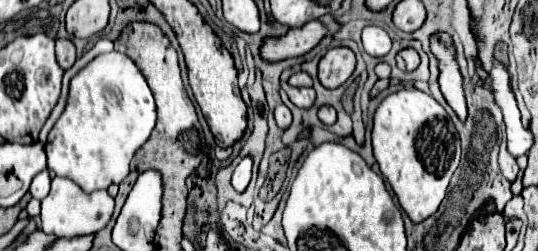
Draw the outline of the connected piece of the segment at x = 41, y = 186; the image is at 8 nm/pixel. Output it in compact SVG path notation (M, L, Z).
M43 169L41 173L37 173L37 175L33 177L29 193L31 193L35 199L39 199L39 201L41 201L41 199L43 199L43 197L47 197L47 193L49 193L49 183L51 183L49 169Z

